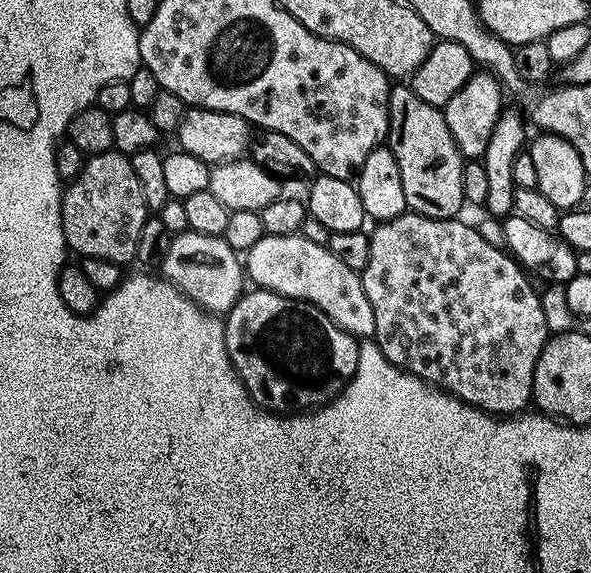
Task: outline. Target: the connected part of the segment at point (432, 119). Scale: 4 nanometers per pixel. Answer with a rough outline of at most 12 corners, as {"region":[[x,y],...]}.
{"region":[[392,85],[408,211],[455,218],[465,158],[444,111]]}

